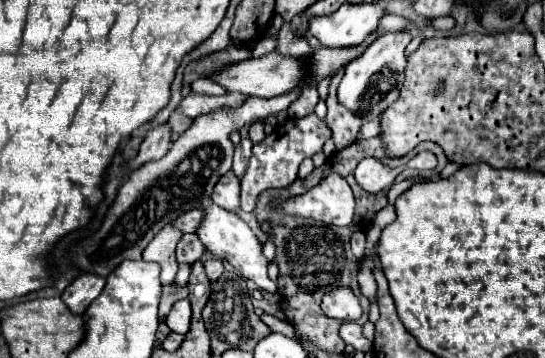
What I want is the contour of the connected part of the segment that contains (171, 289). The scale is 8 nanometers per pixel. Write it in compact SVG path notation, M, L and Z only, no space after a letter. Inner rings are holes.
M176 285L164 287L164 289L162 289L162 297L160 297L160 307L158 307L160 319L164 319L164 317L168 315L168 311L170 311L170 307L172 307L178 299L184 299L186 295L188 295L188 289L186 289L186 287L184 287L184 289L180 289L180 287L176 287Z

